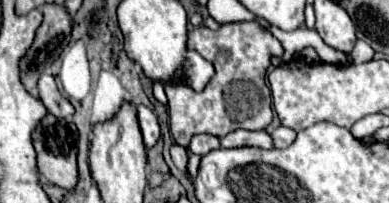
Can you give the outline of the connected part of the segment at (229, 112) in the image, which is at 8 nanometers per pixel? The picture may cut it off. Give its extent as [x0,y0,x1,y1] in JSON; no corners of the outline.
[165,20,283,146]

